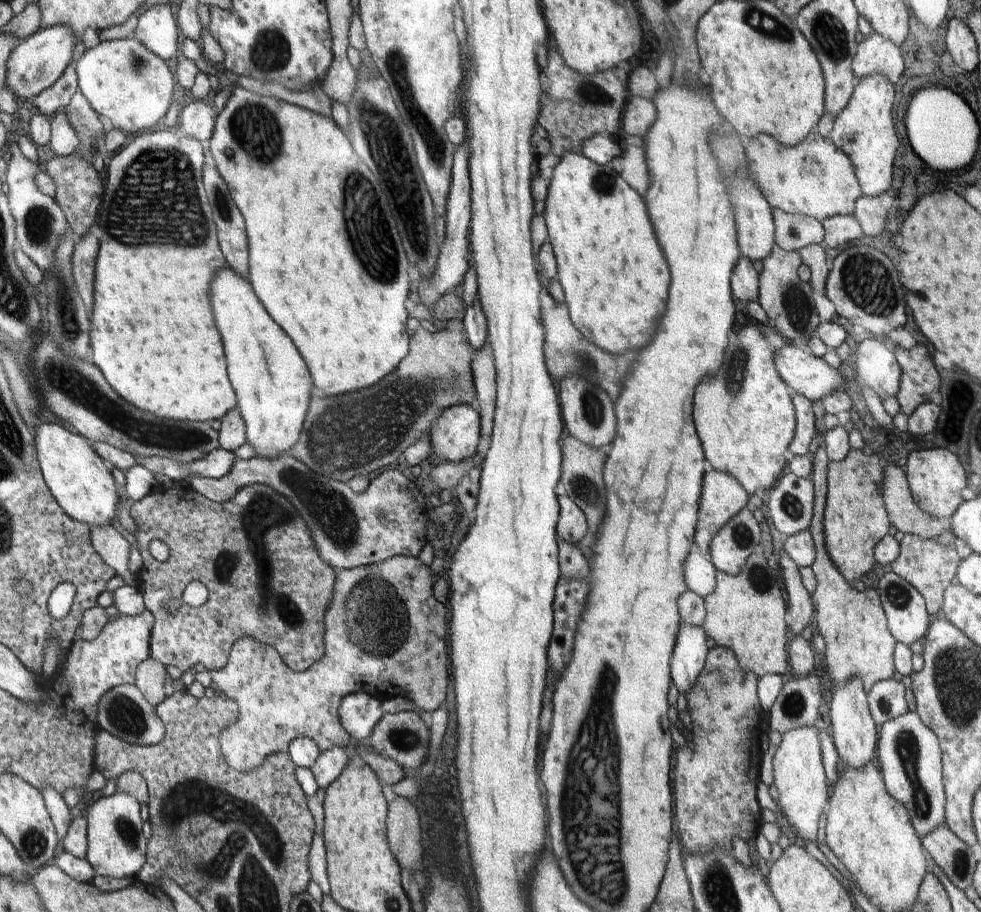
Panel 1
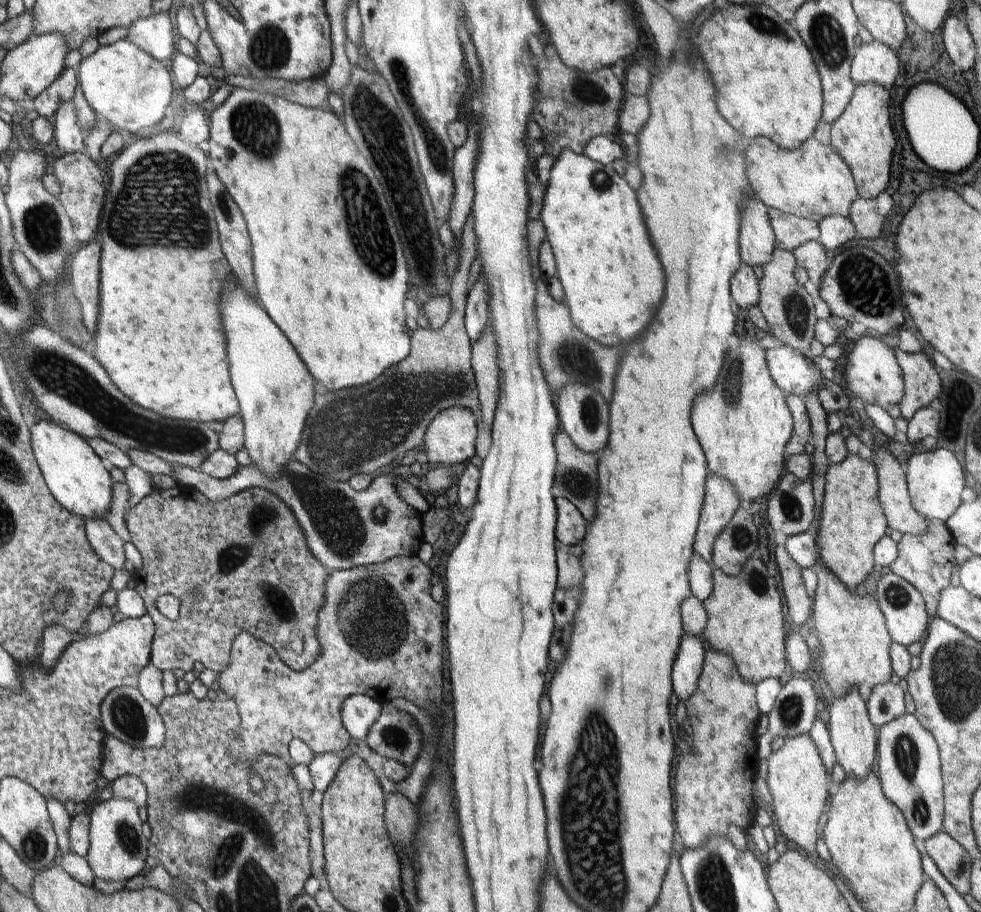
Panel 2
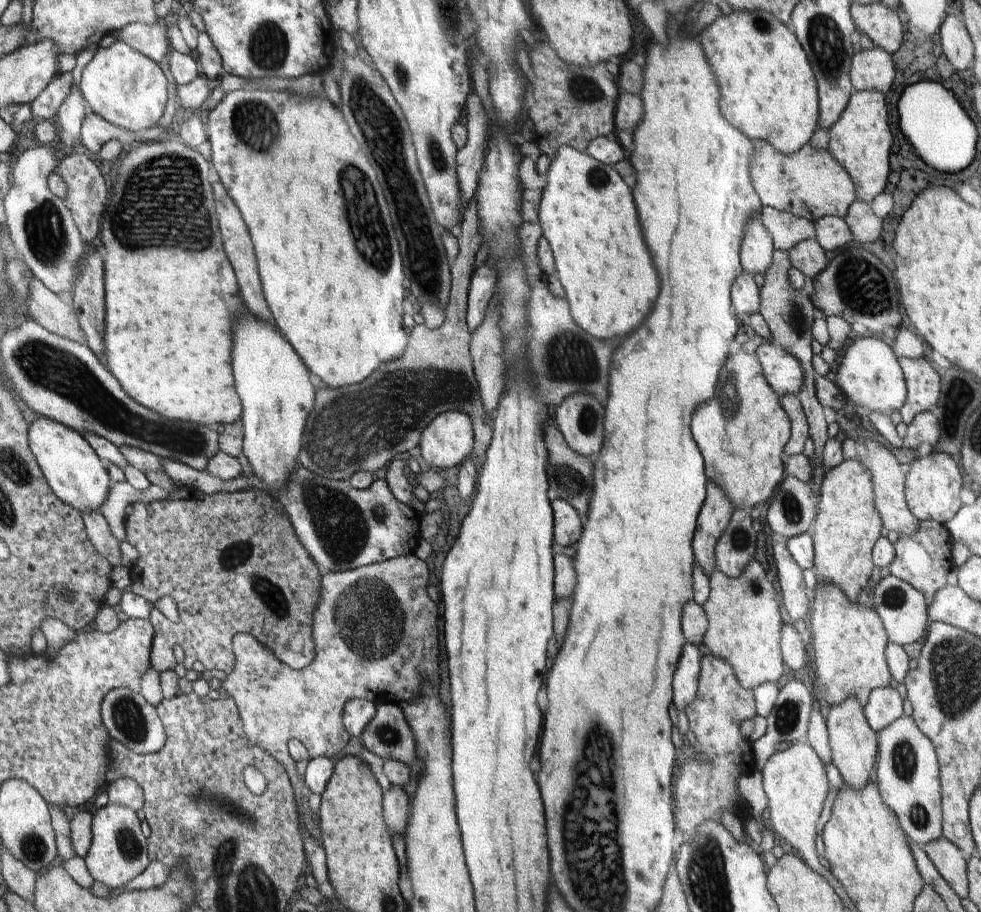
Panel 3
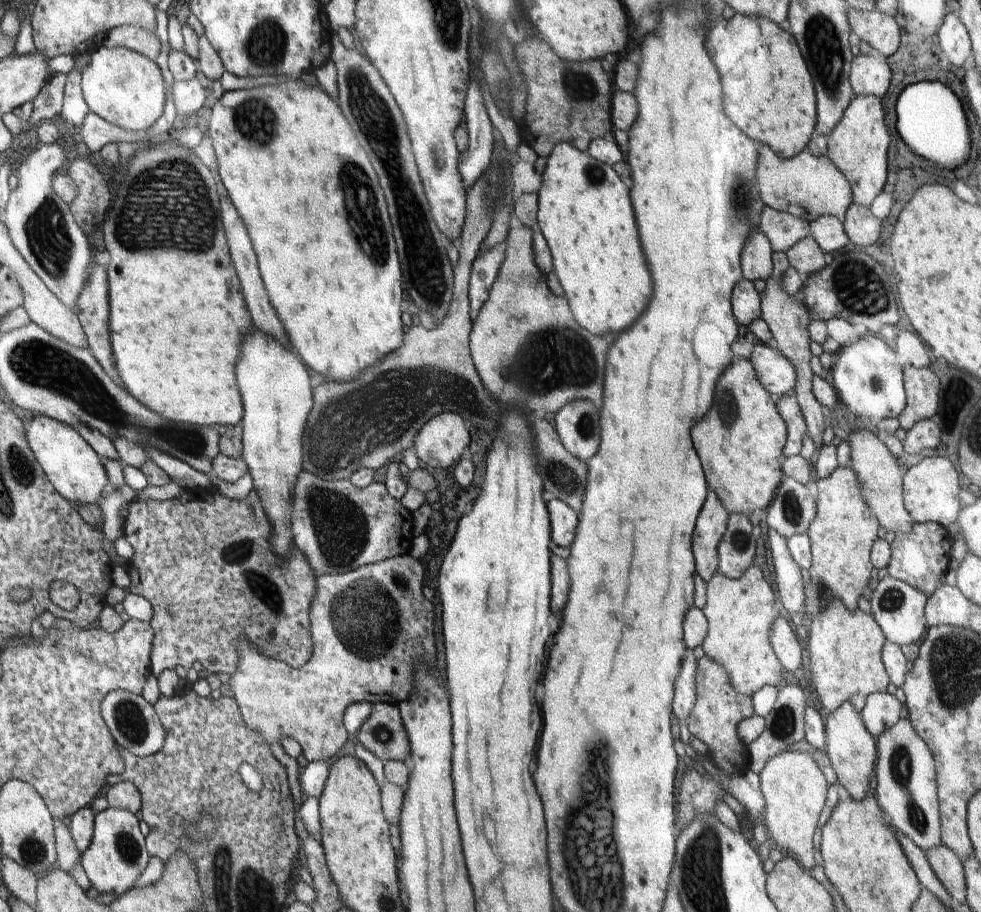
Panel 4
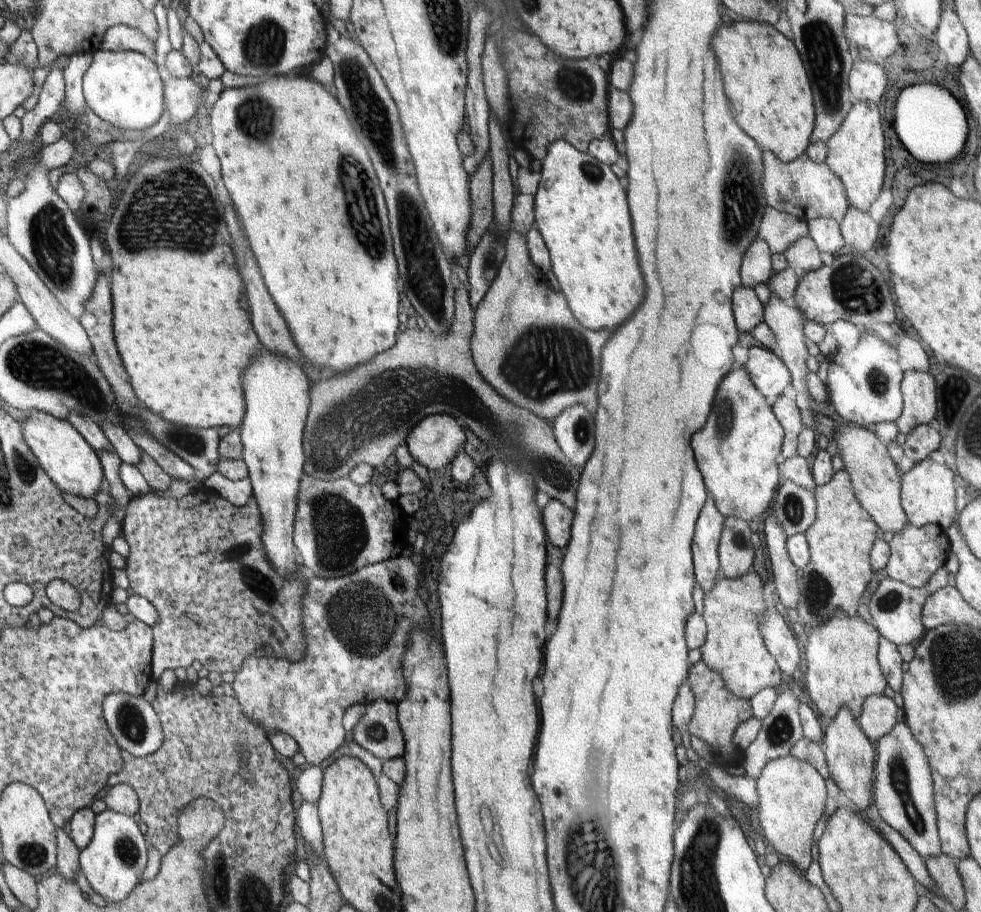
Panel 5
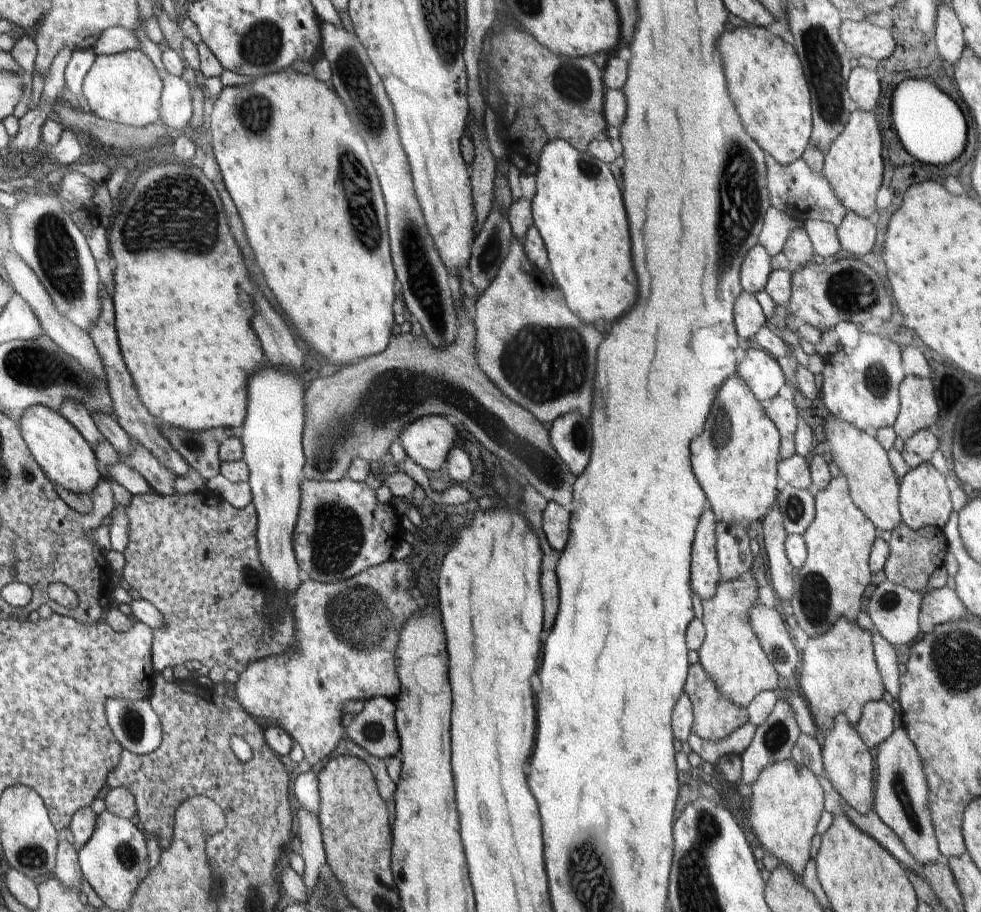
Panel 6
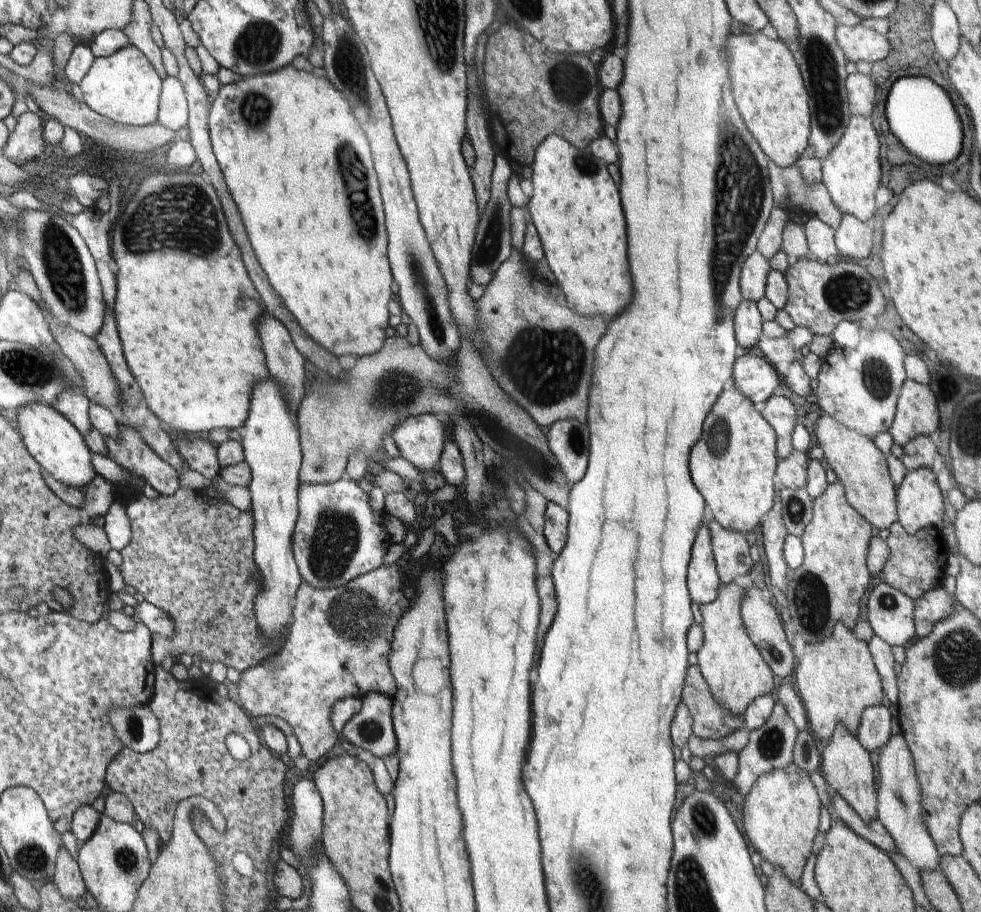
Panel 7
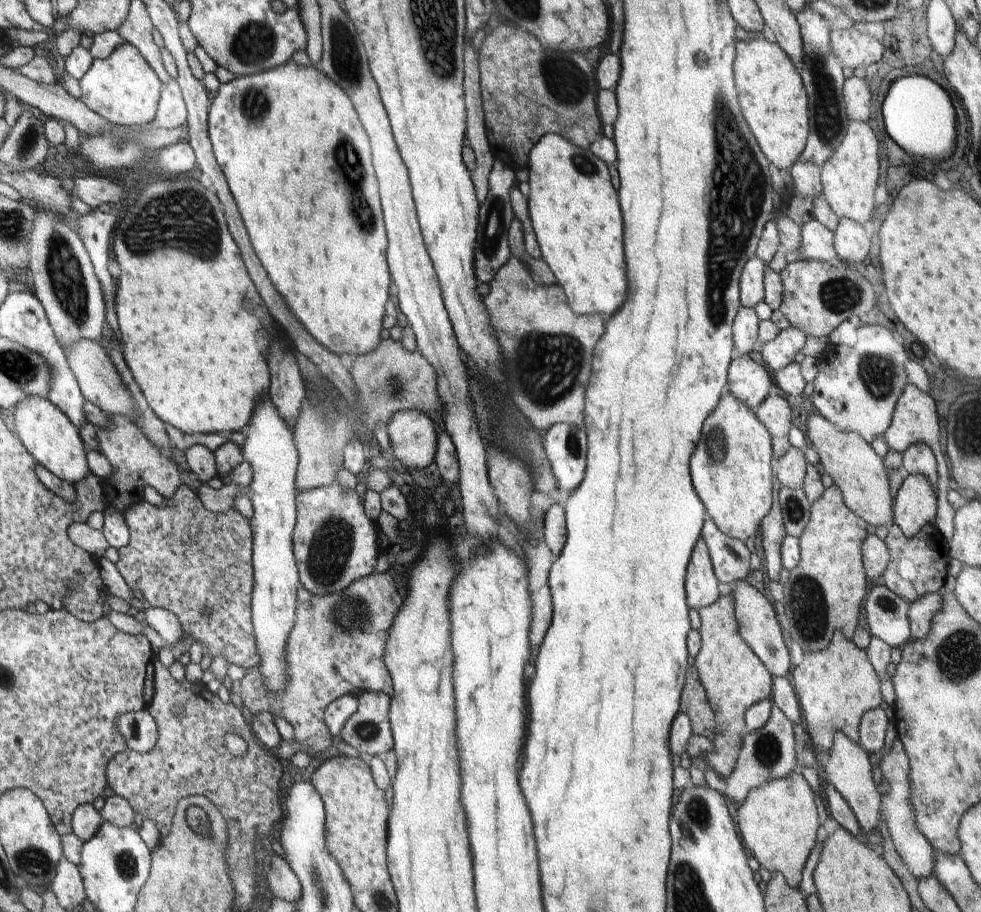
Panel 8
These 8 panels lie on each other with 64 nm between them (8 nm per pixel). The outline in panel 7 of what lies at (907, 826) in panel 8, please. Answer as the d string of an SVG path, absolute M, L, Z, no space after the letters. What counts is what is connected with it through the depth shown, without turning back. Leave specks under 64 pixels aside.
M901 734L889 738L889 742L879 750L879 786L877 786L877 820L885 826L899 856L909 860L909 864L919 872L933 872L939 868L937 848L921 820L921 788L917 782L917 772L913 766L911 752Z

